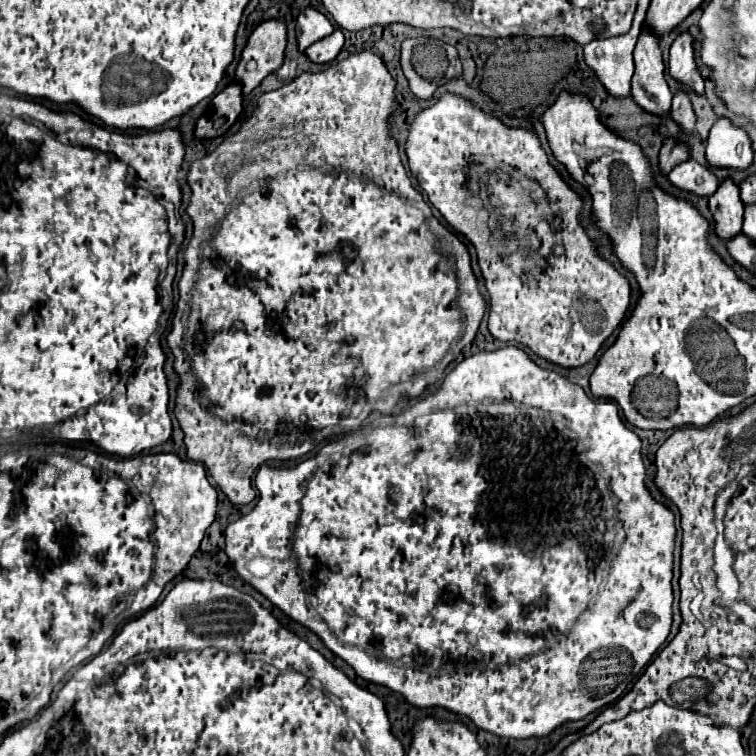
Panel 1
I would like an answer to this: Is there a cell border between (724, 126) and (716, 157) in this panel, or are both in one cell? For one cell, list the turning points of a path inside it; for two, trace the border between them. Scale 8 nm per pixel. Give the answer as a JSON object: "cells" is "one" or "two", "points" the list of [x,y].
{"cells":"one","points":[[717,142]]}

